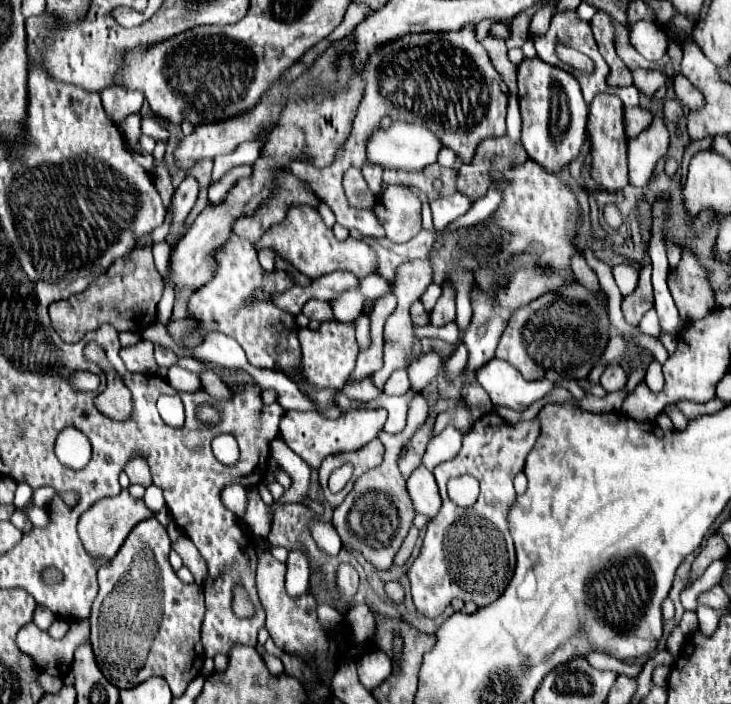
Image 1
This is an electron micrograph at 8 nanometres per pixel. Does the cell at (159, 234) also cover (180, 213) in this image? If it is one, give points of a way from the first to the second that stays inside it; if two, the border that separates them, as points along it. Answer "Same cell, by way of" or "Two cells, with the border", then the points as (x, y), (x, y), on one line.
Two cells, with the border (167, 240), (173, 222), (172, 210)

